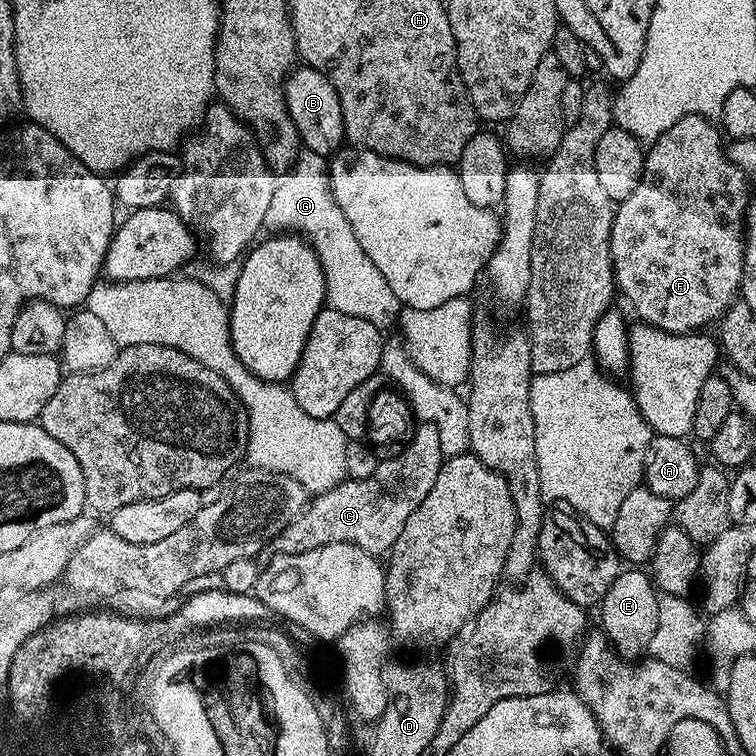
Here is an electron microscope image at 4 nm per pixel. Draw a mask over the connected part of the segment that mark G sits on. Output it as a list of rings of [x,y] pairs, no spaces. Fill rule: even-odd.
[[[307,150],[301,151],[292,167],[277,179],[274,198],[270,198],[270,206],[266,209],[265,225],[276,234],[295,234],[304,237],[308,245],[318,254],[318,262],[324,275],[324,298],[327,307],[342,310],[342,314],[351,314],[353,318],[366,318],[370,326],[387,330],[397,323],[402,311],[400,300],[390,290],[386,278],[378,271],[378,266],[366,258],[366,250],[362,250],[362,242],[358,242],[358,234],[350,222],[346,222],[346,214],[342,214],[342,206],[334,198],[332,188],[328,185],[329,161],[322,154],[314,154]]]

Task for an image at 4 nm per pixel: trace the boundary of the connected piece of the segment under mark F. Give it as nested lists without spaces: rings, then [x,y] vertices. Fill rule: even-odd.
[[[684,116],[670,130],[666,130],[658,139],[651,141],[644,157],[644,169],[642,178],[630,198],[619,201],[612,213],[612,233],[610,234],[610,250],[612,251],[612,271],[614,284],[626,299],[632,303],[632,308],[637,312],[639,319],[652,328],[673,334],[696,334],[699,328],[704,328],[708,323],[719,321],[720,317],[729,306],[737,303],[744,283],[744,226],[748,214],[748,201],[750,193],[750,181],[747,176],[734,166],[734,162],[728,160],[725,145],[720,144],[722,132],[707,116]]]

